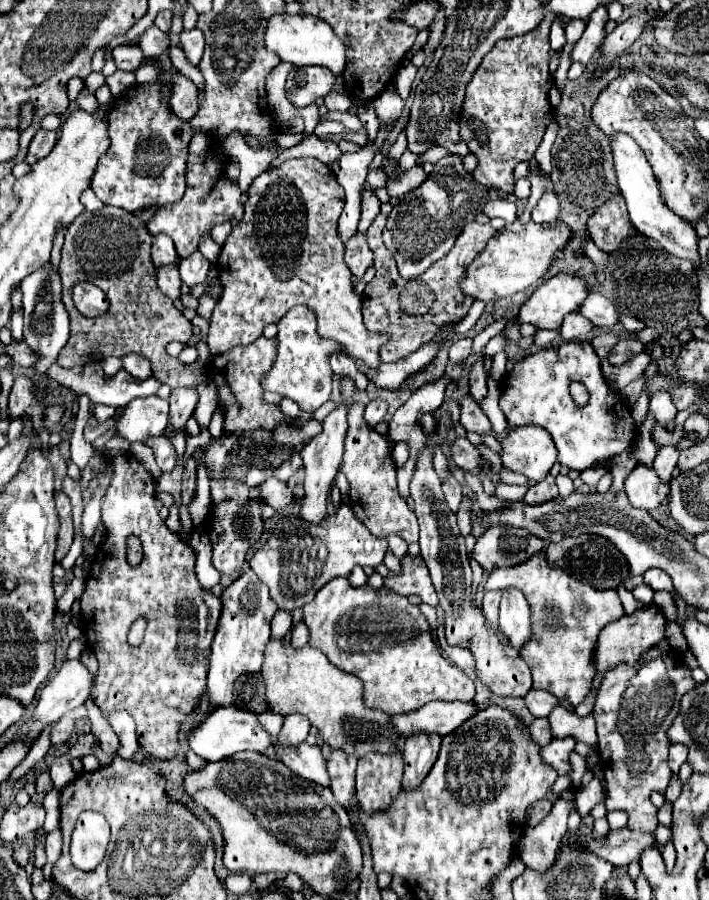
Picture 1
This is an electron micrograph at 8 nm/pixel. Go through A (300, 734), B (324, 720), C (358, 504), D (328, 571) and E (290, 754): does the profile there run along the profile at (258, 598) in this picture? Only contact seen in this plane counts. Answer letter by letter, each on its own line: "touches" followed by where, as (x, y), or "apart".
A: apart
B: touches (262, 655)
C: apart
D: touches (266, 587)
E: apart

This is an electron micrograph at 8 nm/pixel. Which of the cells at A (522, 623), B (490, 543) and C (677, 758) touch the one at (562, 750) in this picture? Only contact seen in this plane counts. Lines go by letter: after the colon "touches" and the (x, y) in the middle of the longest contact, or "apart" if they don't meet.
A: apart
B: apart
C: apart

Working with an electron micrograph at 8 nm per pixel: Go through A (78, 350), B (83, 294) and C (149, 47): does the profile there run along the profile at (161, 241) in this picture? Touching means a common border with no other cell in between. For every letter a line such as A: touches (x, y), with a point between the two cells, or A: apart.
A: touches (151, 255)
B: apart
C: apart

